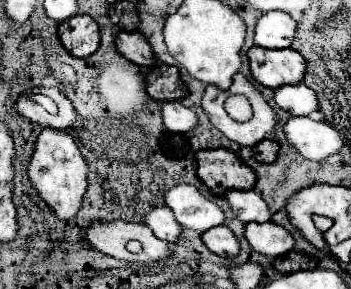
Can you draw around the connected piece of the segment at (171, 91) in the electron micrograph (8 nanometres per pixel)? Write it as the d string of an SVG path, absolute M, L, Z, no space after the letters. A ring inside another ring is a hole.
M155 65L147 71L147 93L157 101L185 97L187 89L179 79L179 69L173 65Z

